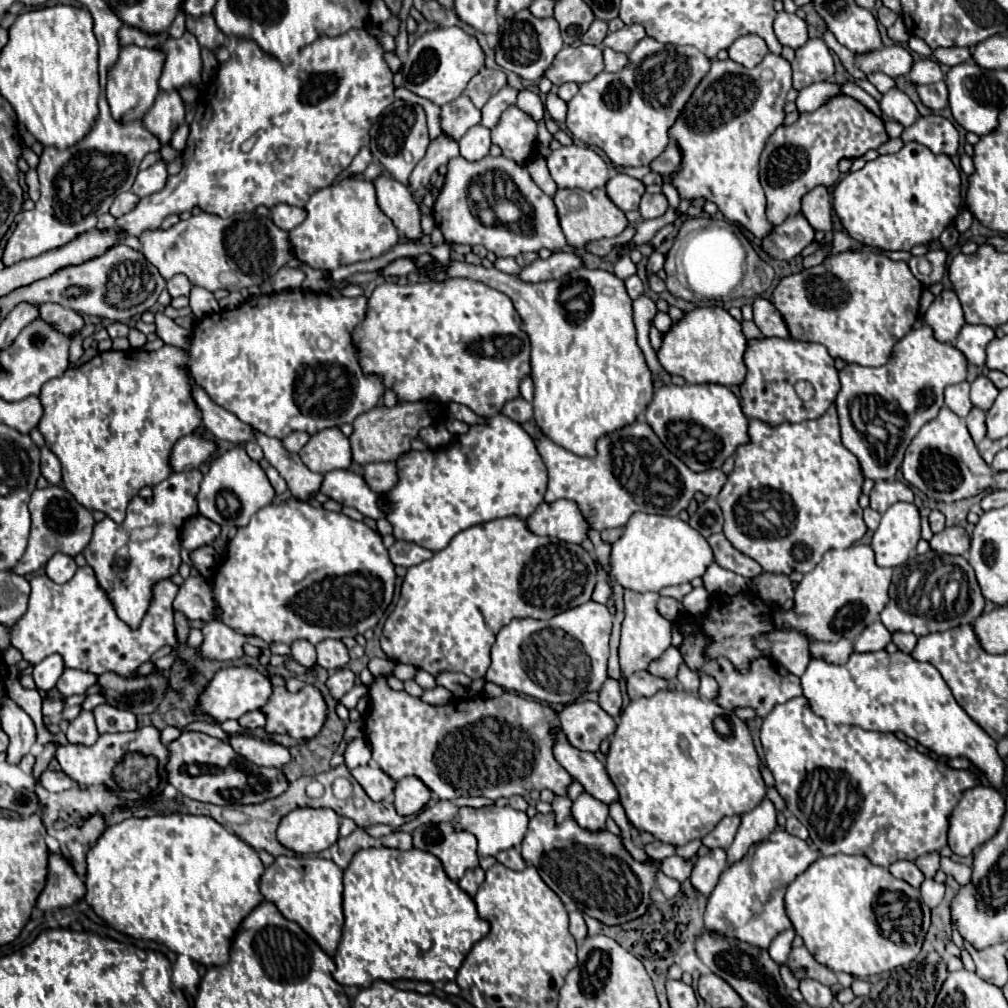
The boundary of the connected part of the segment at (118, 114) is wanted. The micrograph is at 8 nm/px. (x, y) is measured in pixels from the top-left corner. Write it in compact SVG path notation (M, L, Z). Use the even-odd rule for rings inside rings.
M124 46L118 54L118 60L108 70L106 82L106 100L110 104L110 112L118 122L132 122L140 120L154 104L158 90L158 74L162 72L162 52L154 48L140 48L140 46Z

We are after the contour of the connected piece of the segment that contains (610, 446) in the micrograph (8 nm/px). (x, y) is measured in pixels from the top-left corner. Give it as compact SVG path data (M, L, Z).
M644 420L602 436L594 458L580 458L560 446L554 446L554 442L546 442L546 438L534 430L534 422L526 422L524 428L538 440L538 452L548 468L548 490L544 500L554 502L566 498L576 502L586 522L598 532L604 528L624 526L634 512L678 516L688 508L696 492L716 498L722 490L722 482L726 482L726 474L718 468L692 472L658 440Z

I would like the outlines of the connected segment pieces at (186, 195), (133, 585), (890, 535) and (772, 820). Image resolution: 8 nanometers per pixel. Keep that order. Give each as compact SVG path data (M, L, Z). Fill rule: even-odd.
M348 30L346 34L340 34L340 36L334 36L334 38L322 36L322 38L314 40L310 46L304 46L304 48L300 50L300 54L298 54L286 68L284 68L284 64L282 64L278 58L274 58L272 54L266 54L264 50L260 50L260 46L258 46L254 40L240 40L238 46L236 46L236 50L232 52L230 60L224 62L224 64L220 64L220 70L218 70L218 86L216 86L212 98L208 100L208 104L204 106L200 120L194 120L194 122L190 124L188 144L186 144L186 148L184 148L184 152L182 152L182 170L180 170L176 176L168 176L166 186L164 186L160 192L154 192L154 194L150 194L150 196L140 198L140 202L136 204L136 208L134 208L130 214L124 214L124 216L116 218L116 230L118 230L120 236L128 236L128 234L130 234L130 236L140 236L140 234L146 232L146 230L156 230L166 216L170 216L170 214L182 214L182 212L186 212L186 210L192 210L194 206L198 206L200 210L204 210L204 212L208 212L208 214L216 214L216 216L220 216L220 218L228 218L228 216L232 216L232 214L238 214L238 212L242 212L242 208L244 208L246 212L252 212L252 210L256 210L258 206L268 206L268 208L272 208L272 206L282 204L282 202L284 202L284 204L290 204L290 206L304 206L304 204L308 202L308 198L310 198L316 190L322 190L322 188L330 186L330 184L334 182L334 178L350 166L350 162L352 162L352 158L358 154L358 150L370 142L368 130L370 130L372 122L378 118L378 114L380 114L390 102L394 102L392 70L388 68L388 64L386 64L386 60L384 60L384 48L382 48L382 46L378 44L378 40L376 40L374 36L370 36L366 30ZM284 144L290 144L290 146L294 146L294 150L296 150L296 162L292 162L294 166L276 160L276 152L274 152L274 150L276 150L276 146L284 146Z
M188 470L188 472L172 472L164 482L154 486L152 502L134 496L126 510L126 520L118 526L112 518L104 518L94 526L94 536L90 544L84 548L86 562L94 568L98 582L102 588L110 594L114 608L118 616L128 626L140 626L150 594L152 584L164 578L170 578L178 572L180 566L180 546L178 546L178 534L186 518L192 518L198 514L196 494L198 486L202 482L200 470ZM156 528L158 532L150 538L136 538L136 530Z
M898 502L882 514L882 522L874 532L872 550L878 566L894 568L908 560L920 540L920 514L914 504Z
M764 798L752 812L742 816L742 824L736 832L736 838L726 850L728 864L742 860L746 850L754 842L760 842L762 838L766 838L766 834L770 834L774 828L776 828L776 808L768 798Z

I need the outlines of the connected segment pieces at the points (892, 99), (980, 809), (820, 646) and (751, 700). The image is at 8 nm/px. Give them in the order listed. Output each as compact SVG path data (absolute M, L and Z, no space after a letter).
M892 88L890 92L886 92L880 100L880 108L882 108L882 118L884 120L892 120L892 122L898 122L902 124L904 128L912 126L920 112L916 110L914 102L898 88Z
M974 786L962 794L962 800L954 808L954 814L950 818L950 830L948 830L948 846L958 856L970 856L982 842L990 840L998 826L1002 824L1004 814L1004 796L992 788L992 786Z
M842 638L842 642L836 642L836 644L808 642L808 652L812 658L822 658L830 664L842 664L850 658L854 650L852 650L852 642L846 642L846 638Z
M710 658L704 662L704 666L700 668L698 674L706 674L712 676L718 682L718 696L716 696L716 704L726 708L726 710L734 710L736 706L750 706L756 710L756 714L760 718L766 718L766 714L770 714L770 710L776 704L784 704L794 696L802 696L802 686L800 686L800 678L790 674L784 666L778 666L778 662L774 662L772 658L756 658L750 662L748 672L738 672L734 668L734 664L728 658Z

